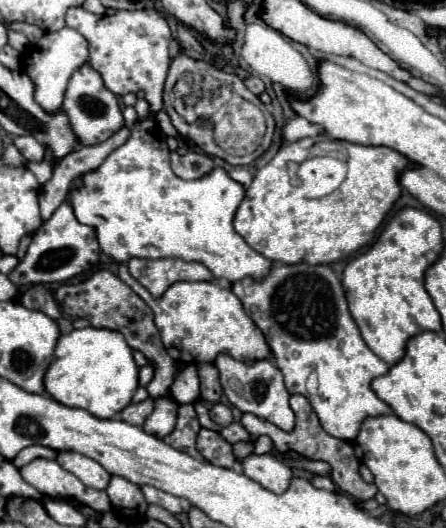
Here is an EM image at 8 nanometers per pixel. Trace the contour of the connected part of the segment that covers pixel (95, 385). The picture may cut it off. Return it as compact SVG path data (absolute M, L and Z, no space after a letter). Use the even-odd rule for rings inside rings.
M96 327L74 329L58 339L44 385L46 393L58 403L86 409L100 419L110 419L130 405L132 395L138 389L138 365L134 363L132 349L120 331Z

